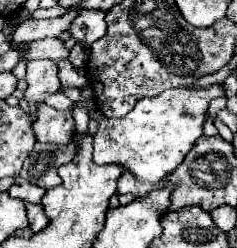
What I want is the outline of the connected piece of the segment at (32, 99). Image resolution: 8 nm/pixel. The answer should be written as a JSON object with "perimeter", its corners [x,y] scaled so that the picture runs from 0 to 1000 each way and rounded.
{"perimeter":[[[165,238],[114,254],[114,359],[105,407],[122,415],[122,464],[156,472],[156,423],[190,407],[190,391],[249,367],[241,262],[215,238]]]}

